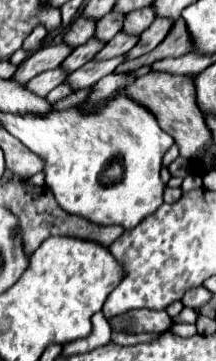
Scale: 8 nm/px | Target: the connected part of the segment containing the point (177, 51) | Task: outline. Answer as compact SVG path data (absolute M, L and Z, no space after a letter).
M175 19L173 21L173 27L169 29L169 33L165 35L165 39L149 53L137 57L137 59L131 59L131 61L125 61L117 67L117 71L135 71L139 67L145 67L145 65L153 65L155 61L159 59L165 59L165 57L179 57L187 53L187 29L183 25L183 19Z

